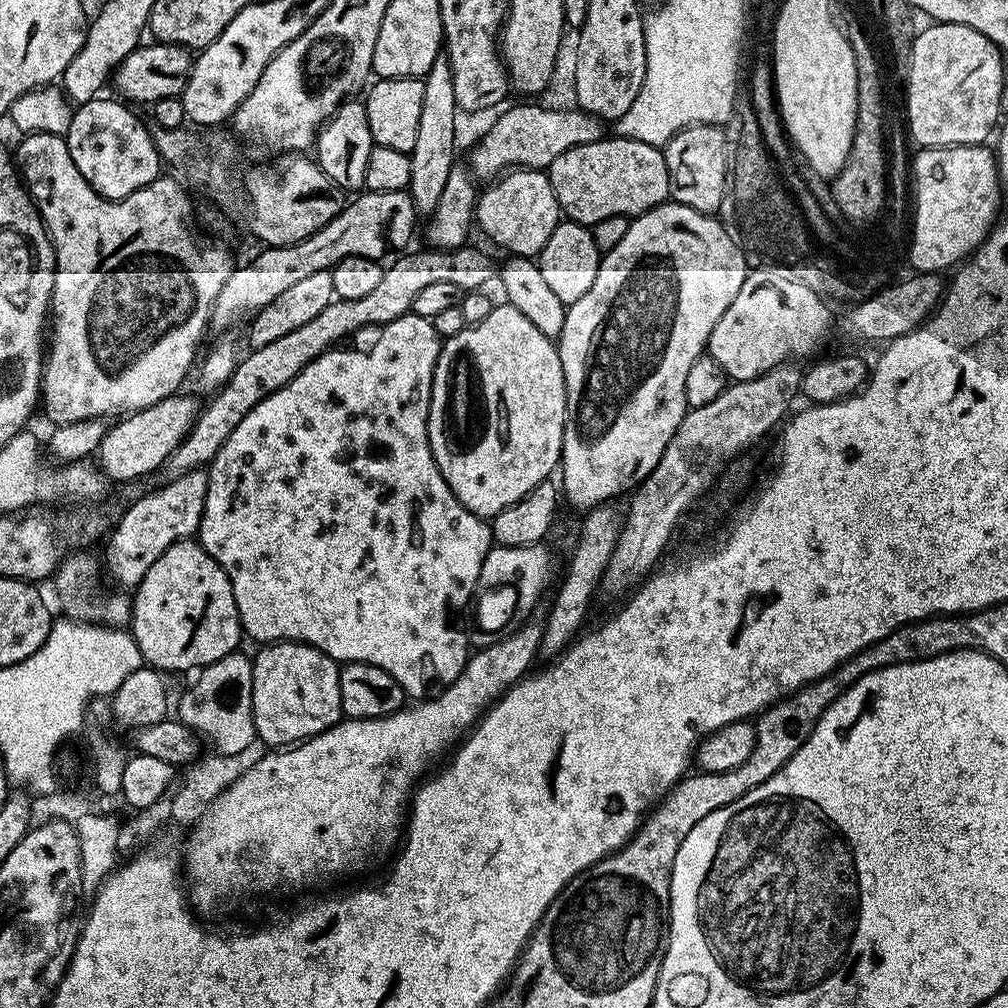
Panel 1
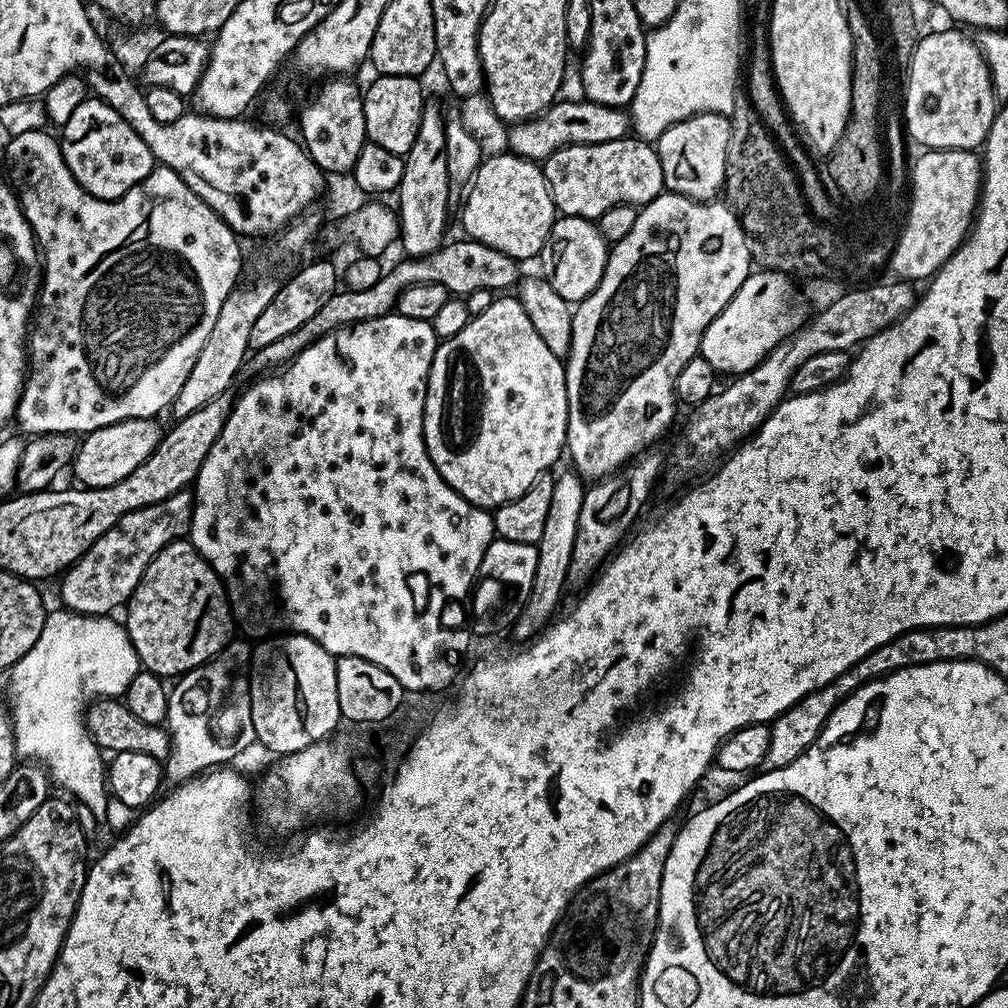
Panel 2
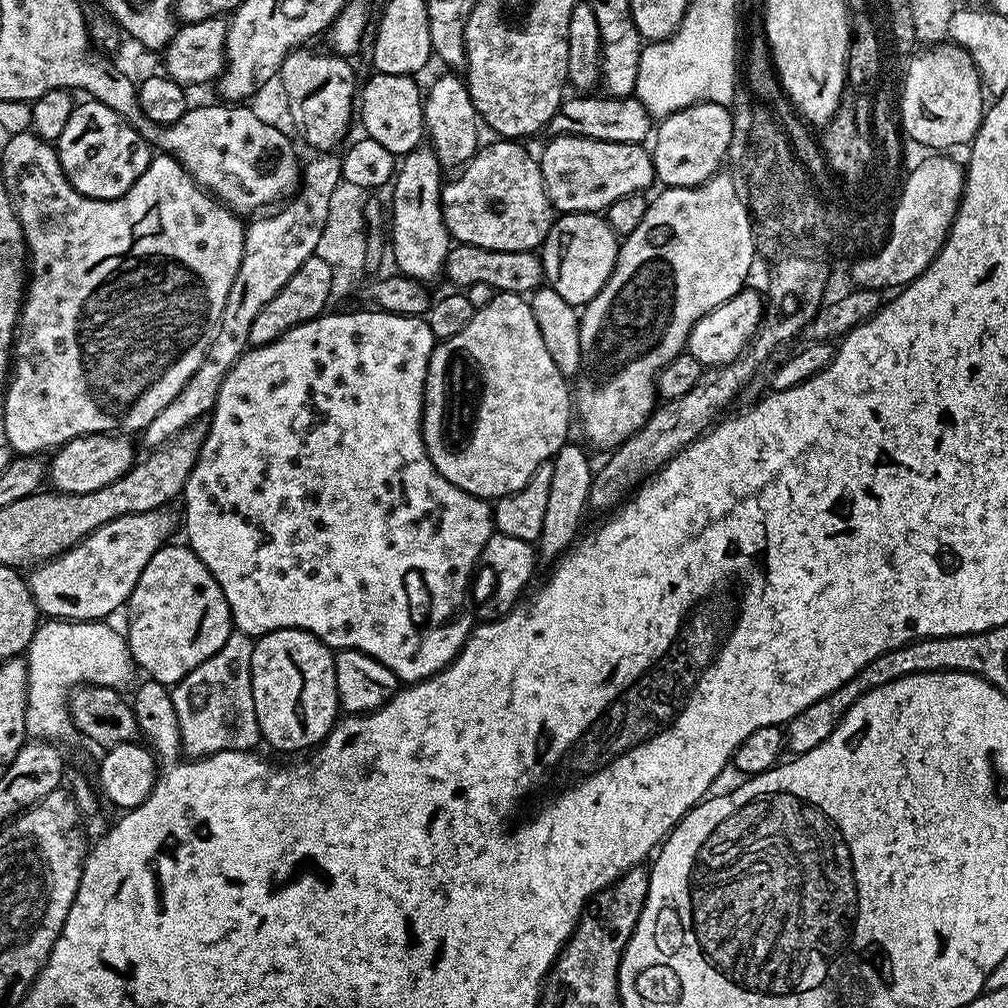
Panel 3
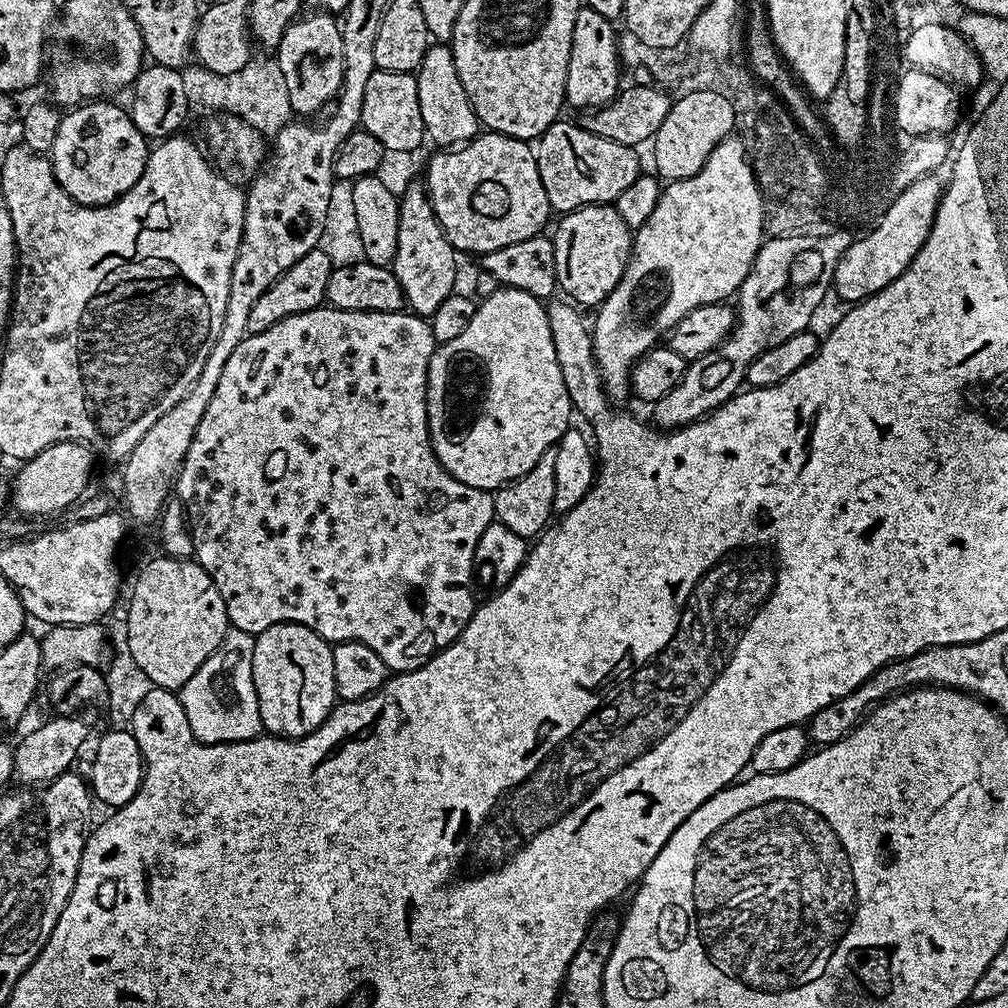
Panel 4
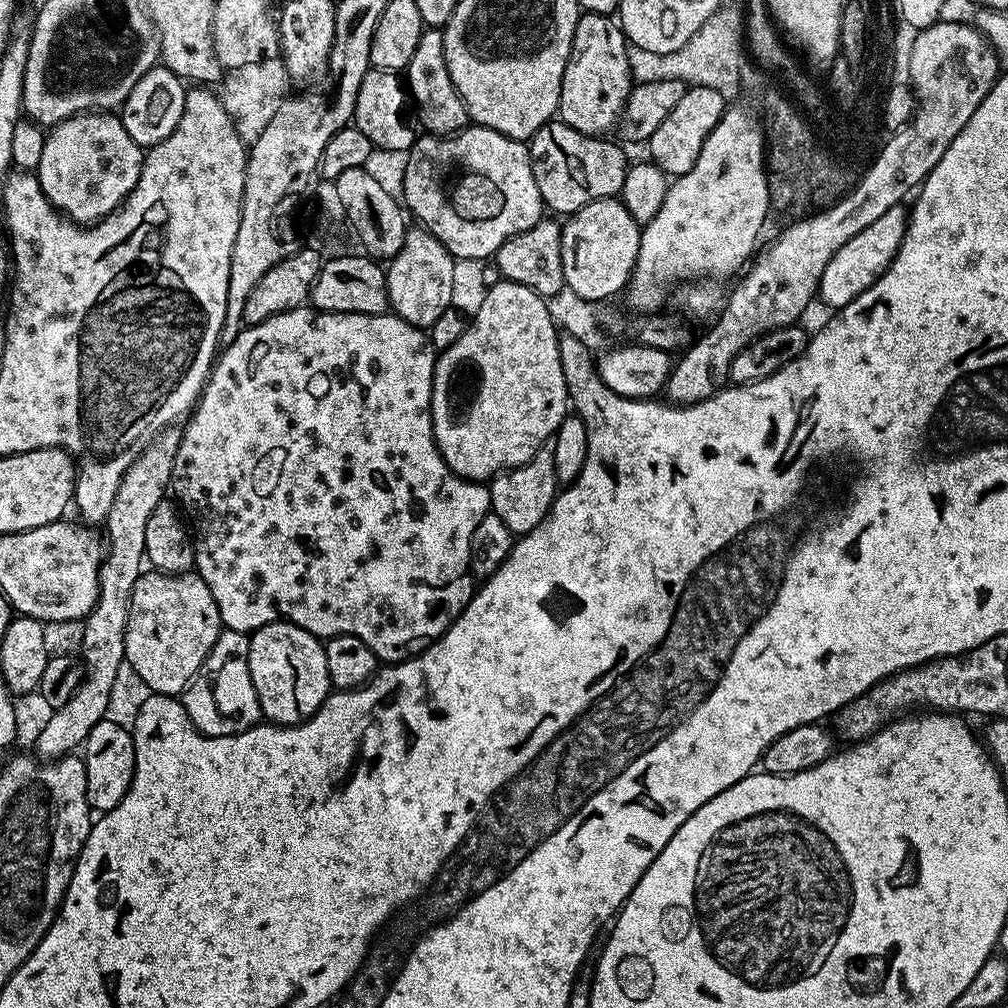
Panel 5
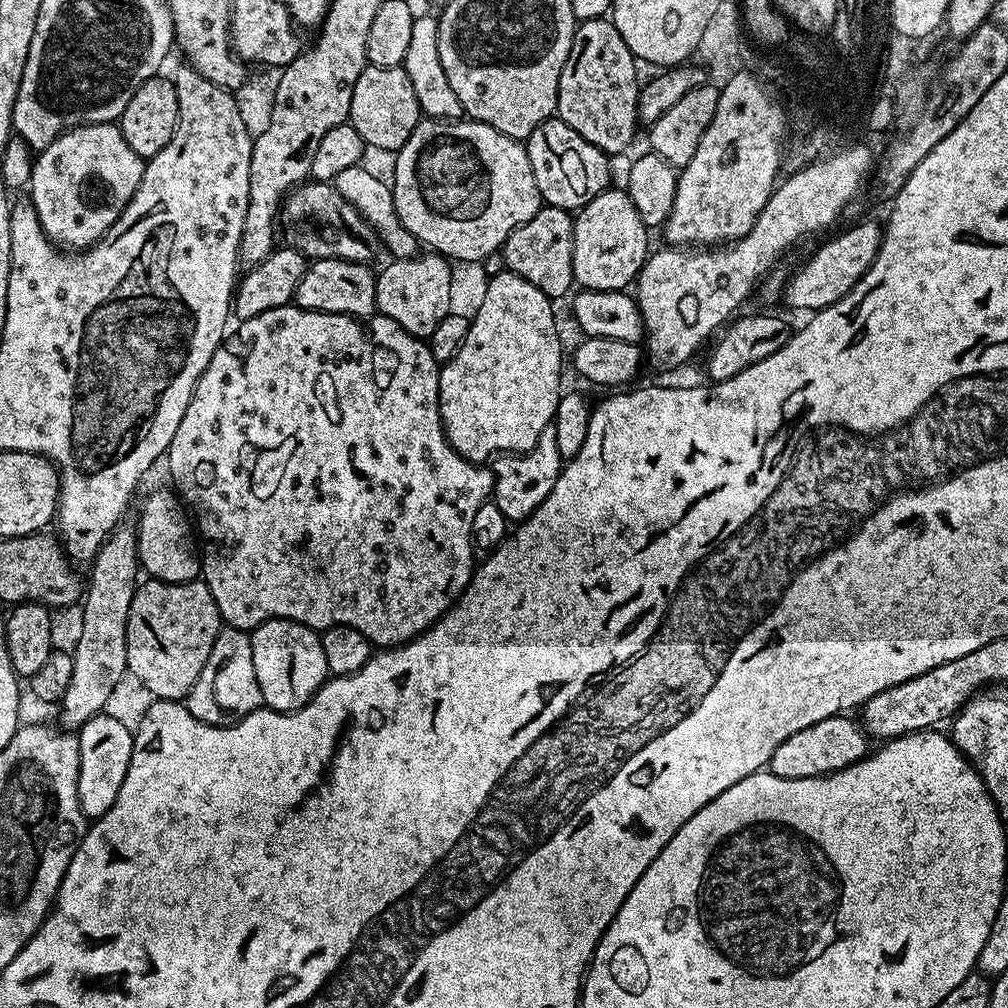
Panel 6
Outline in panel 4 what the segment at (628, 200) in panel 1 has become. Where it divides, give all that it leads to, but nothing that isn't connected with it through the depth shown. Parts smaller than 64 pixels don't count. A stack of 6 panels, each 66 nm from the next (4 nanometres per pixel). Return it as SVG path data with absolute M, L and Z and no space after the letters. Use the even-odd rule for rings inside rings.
M557 119L535 141L536 165L546 190L549 209L572 212L588 204L612 204L642 174L637 149L619 145L610 138L595 136L579 123Z

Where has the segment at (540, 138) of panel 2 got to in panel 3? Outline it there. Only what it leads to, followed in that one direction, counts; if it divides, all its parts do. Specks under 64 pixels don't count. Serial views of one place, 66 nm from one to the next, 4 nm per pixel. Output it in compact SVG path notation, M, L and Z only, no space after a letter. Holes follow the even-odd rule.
M582 94L567 97L548 124L549 135L586 137L587 140L618 142L619 144L643 143L651 133L652 117L639 99L631 97L609 97L602 94Z

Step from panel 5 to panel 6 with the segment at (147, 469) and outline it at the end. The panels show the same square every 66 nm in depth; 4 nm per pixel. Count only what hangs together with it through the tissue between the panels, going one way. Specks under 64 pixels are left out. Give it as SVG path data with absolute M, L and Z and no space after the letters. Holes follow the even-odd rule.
M121 522L104 539L103 546L90 561L92 573L88 576L89 584L87 580L82 602L82 633L72 653L74 670L70 676L70 685L58 706L59 723L65 731L79 731L81 725L99 715L114 685L128 672L126 626L136 589L139 559L135 527L131 523Z

